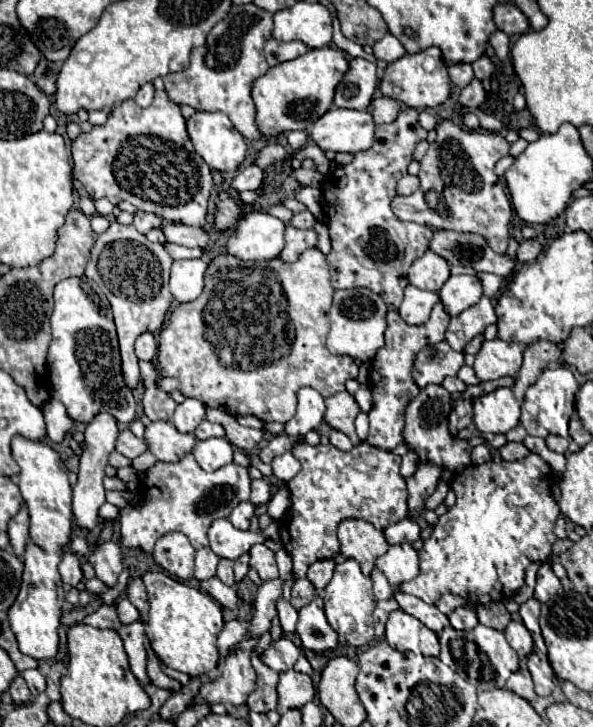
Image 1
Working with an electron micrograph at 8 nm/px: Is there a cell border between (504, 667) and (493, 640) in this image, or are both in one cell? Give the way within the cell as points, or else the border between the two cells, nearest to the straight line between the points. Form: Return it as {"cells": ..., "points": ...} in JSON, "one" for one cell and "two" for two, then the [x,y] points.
{"cells":"one","points":[[499,662]]}

